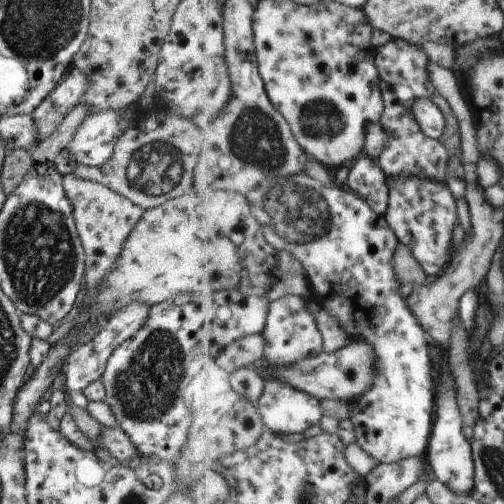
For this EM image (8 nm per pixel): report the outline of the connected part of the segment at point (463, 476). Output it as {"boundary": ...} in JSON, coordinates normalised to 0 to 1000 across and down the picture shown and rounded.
{"boundary":[[[873,734],[869,760],[869,845],[861,845],[861,865],[849,893],[851,921],[859,927],[869,952],[897,968],[913,984],[929,984],[944,968],[942,905],[935,873],[921,857],[921,829],[909,794],[909,758],[895,734]]]}

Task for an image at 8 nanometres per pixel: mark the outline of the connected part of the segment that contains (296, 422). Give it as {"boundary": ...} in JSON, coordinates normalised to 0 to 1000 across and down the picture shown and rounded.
{"boundary":[[[536,750],[512,800],[518,821],[526,831],[526,845],[548,861],[599,861],[615,853],[619,845],[631,845],[641,837],[643,813],[639,813],[639,794],[607,776],[583,770],[548,770],[536,766]]]}

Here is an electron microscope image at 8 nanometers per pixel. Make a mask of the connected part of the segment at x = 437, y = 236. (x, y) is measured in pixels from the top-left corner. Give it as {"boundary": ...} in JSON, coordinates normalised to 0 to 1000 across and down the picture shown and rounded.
{"boundary":[[[790,353],[790,361],[774,357],[774,417],[770,429],[774,444],[788,458],[796,480],[802,480],[837,524],[855,554],[881,536],[891,524],[901,494],[897,468],[909,444],[909,399],[893,377],[891,363],[861,361],[849,353]]]}

